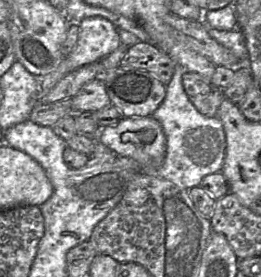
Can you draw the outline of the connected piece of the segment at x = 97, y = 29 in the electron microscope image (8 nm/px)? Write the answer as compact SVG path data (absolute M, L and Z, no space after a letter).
M101 16L87 17L78 22L78 39L55 70L39 78L39 102L66 74L95 61L101 60L120 45L117 27Z

